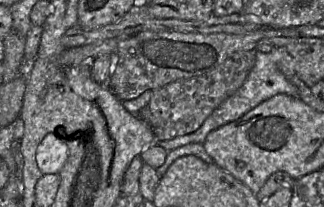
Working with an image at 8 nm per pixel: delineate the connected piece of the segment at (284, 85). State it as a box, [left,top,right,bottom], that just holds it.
[156,48,298,152]

